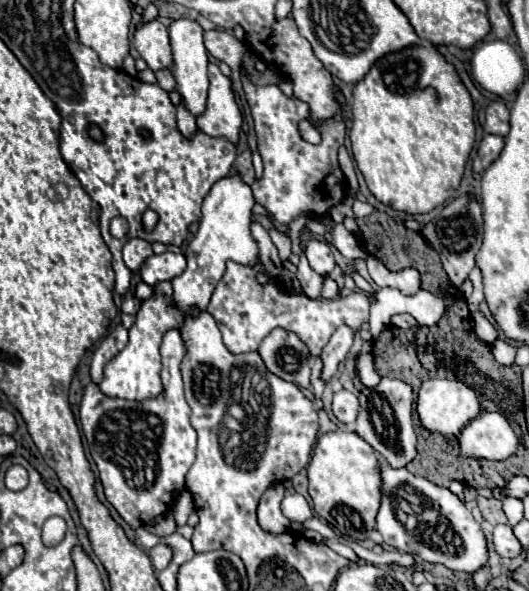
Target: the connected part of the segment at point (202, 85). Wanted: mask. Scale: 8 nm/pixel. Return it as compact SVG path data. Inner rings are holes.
M177 19L169 27L169 37L171 37L171 49L173 49L173 75L175 75L175 91L181 95L181 101L185 103L187 111L193 117L199 117L205 113L207 105L207 91L209 91L209 81L207 81L207 49L203 45L203 29L199 27L197 21L191 19Z

